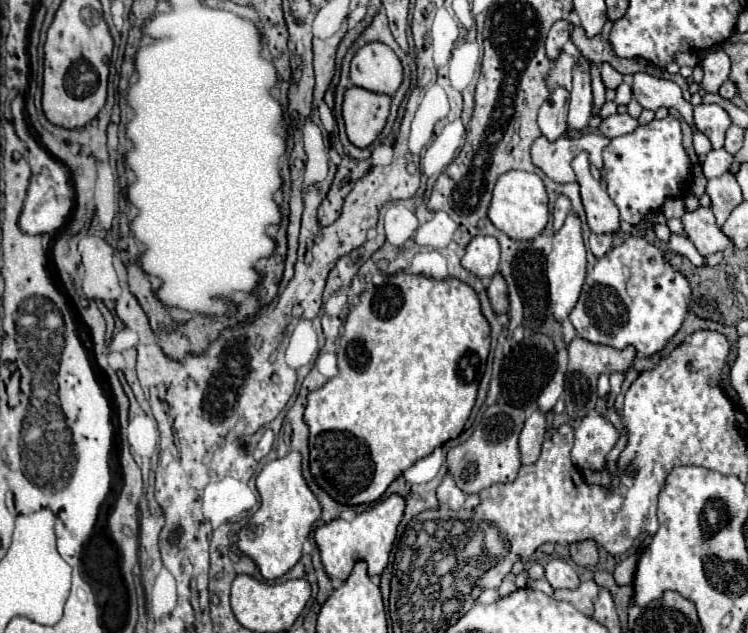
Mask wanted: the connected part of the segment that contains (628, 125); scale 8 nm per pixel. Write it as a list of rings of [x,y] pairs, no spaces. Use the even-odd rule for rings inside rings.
[[[612,114],[600,124],[600,132],[608,138],[614,138],[614,136],[634,132],[636,126],[638,126],[638,122],[630,114]]]

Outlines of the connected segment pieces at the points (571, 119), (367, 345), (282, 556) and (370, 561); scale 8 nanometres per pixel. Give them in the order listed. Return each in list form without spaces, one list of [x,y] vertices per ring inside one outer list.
[[[582,66],[574,68],[574,86],[570,90],[570,112],[568,112],[568,128],[582,130],[588,126],[592,118],[592,86],[590,72]]]
[[[398,272],[398,274],[384,278],[384,282],[380,286],[370,284],[360,294],[358,304],[350,308],[348,318],[344,322],[344,334],[342,334],[340,346],[336,350],[336,354],[338,354],[338,374],[332,380],[328,380],[322,388],[310,392],[308,398],[306,398],[308,402],[306,402],[306,408],[304,408],[304,422],[310,430],[310,438],[308,438],[310,472],[312,472],[312,478],[316,480],[316,484],[322,490],[326,490],[330,494],[330,498],[334,498],[338,504],[344,504],[344,506],[370,504],[370,502],[378,500],[386,492],[386,488],[392,484],[392,480],[396,480],[416,460],[428,456],[434,448],[442,446],[444,442],[458,438],[458,434],[462,432],[462,428],[464,428],[464,424],[470,416],[470,410],[474,406],[476,390],[478,390],[480,378],[482,378],[484,368],[486,368],[488,350],[490,350],[490,326],[480,312],[478,296],[474,296],[474,290],[468,284],[454,280],[454,278],[434,280],[434,278],[414,276],[414,274],[406,274],[406,272]]]
[[[288,452],[284,458],[276,458],[262,468],[256,478],[256,488],[262,498],[260,508],[238,532],[240,552],[254,560],[266,580],[284,576],[300,560],[302,544],[312,524],[320,518],[320,504],[300,472],[300,458],[298,452]]]
[[[392,494],[392,496],[384,498],[382,502],[374,504],[370,510],[358,514],[350,522],[336,518],[330,524],[320,526],[314,532],[314,540],[316,540],[316,546],[320,550],[320,560],[322,560],[322,566],[328,574],[328,578],[346,580],[358,560],[364,560],[368,564],[370,578],[380,576],[388,564],[390,550],[392,550],[392,544],[396,540],[396,528],[402,520],[402,514],[404,514],[404,498],[400,498],[398,494]]]

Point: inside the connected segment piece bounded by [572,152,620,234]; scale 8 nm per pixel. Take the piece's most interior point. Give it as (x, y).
(602, 215)

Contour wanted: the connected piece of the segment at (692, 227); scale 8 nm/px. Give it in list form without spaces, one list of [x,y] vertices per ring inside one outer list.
[[[700,206],[692,212],[686,210],[680,220],[684,224],[684,234],[692,240],[692,244],[702,256],[708,256],[732,246],[730,238],[722,234],[722,230],[714,224],[714,214],[710,208]]]

